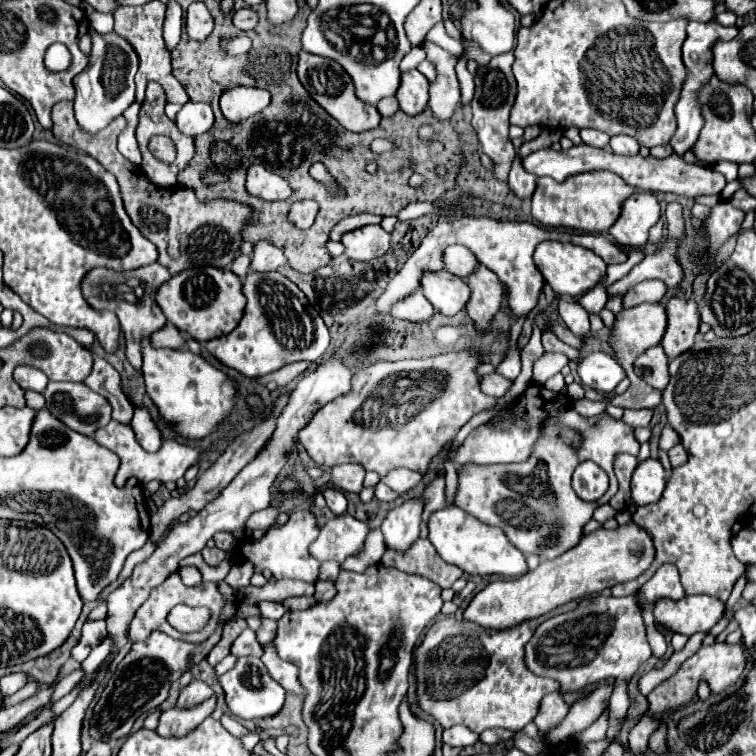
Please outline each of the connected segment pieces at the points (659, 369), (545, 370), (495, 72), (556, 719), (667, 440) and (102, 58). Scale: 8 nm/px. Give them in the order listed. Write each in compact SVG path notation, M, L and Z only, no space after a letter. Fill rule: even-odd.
M660 346L648 348L634 362L634 372L646 384L650 384L650 386L654 386L658 390L664 390L666 384L668 384L668 378L670 378L668 376L668 356L664 354L664 350Z
M544 352L536 362L534 362L534 384L544 384L548 378L558 374L564 366L568 364L568 356L564 354L554 354L554 352Z
M506 52L500 56L494 56L488 64L478 66L478 72L474 76L476 82L476 92L470 102L472 106L472 126L476 128L476 134L482 142L484 152L490 156L494 162L494 178L500 182L506 182L506 176L510 172L510 164L516 156L516 150L508 138L508 114L516 98L516 80L512 74L512 64L514 64L514 54Z
M554 692L554 694L548 694L548 696L542 700L540 712L538 712L538 716L534 718L534 722L536 722L536 726L540 728L540 732L548 734L554 726L558 726L558 724L564 720L564 716L568 714L568 710L570 710L570 706L562 700L562 696L558 696L556 692Z
M664 426L664 430L662 430L662 436L660 436L660 448L662 450L670 450L672 446L676 446L680 442L680 436L678 436L678 432L672 428L672 426Z
M114 32L108 36L92 34L90 66L74 78L74 86L78 92L74 100L74 112L82 130L86 130L88 134L96 134L104 130L114 118L118 118L134 102L136 70L138 70L138 56L124 38L116 36Z

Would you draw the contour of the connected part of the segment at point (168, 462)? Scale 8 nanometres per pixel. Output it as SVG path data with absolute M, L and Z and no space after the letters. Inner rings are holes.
M112 420L108 426L104 428L98 428L98 432L94 432L94 440L106 448L110 448L112 452L118 454L120 458L120 468L116 472L116 486L122 488L126 484L128 478L138 478L142 484L150 482L150 480L158 480L158 482L168 482L168 480L178 480L184 476L184 472L198 464L198 450L186 443L179 443L177 440L168 440L162 444L162 448L156 452L156 454L148 454L146 450L142 450L142 446L138 444L134 432L130 426L124 426L124 424L118 424L116 420Z

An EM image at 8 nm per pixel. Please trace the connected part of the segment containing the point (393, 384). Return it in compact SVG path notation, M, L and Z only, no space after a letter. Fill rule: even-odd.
M470 348L460 352L446 352L424 360L376 362L372 366L360 368L352 376L350 392L332 400L330 404L326 404L326 408L320 408L310 424L298 434L298 442L306 448L310 458L324 468L354 462L362 464L364 470L374 470L380 478L384 478L394 468L408 468L426 474L432 458L446 450L458 430L472 416L484 410L492 410L498 402L498 398L482 394L480 390L480 378L476 374L476 368L480 364L482 352Z

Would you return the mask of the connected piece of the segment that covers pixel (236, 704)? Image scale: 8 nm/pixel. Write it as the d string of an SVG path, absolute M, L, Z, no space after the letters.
M254 656L238 658L236 666L232 670L218 676L218 682L226 694L226 704L236 718L258 720L258 718L276 714L284 704L284 688L276 680L270 678L270 674L266 672L266 666L262 664L260 658L254 658Z

